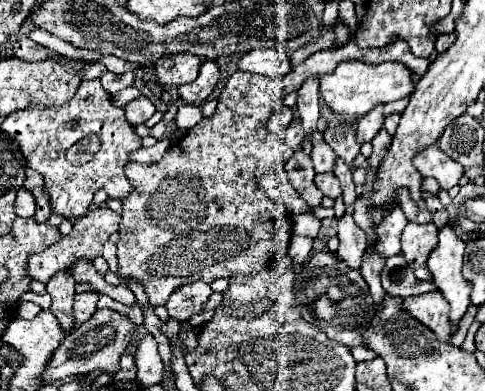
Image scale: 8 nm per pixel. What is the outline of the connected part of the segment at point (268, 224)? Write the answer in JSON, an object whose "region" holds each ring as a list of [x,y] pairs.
{"region":[[[398,37],[396,41],[378,49],[360,49],[356,43],[348,43],[336,51],[314,53],[302,65],[296,65],[284,79],[270,79],[266,75],[236,71],[228,79],[226,87],[218,97],[216,113],[212,117],[202,119],[196,127],[190,129],[190,133],[186,133],[180,141],[170,145],[170,149],[164,153],[160,163],[152,163],[152,165],[132,163],[132,161],[128,163],[126,177],[136,187],[136,193],[132,193],[128,199],[122,201],[124,213],[120,223],[120,241],[116,243],[118,279],[122,283],[128,283],[128,281],[142,283],[150,305],[156,307],[156,305],[164,305],[168,297],[186,283],[194,283],[194,281],[212,283],[214,279],[230,277],[234,273],[262,271],[270,265],[270,261],[286,253],[292,237],[292,219],[288,223],[284,205],[272,203],[256,187],[256,175],[262,175],[264,171],[280,169],[292,157],[292,149],[282,139],[278,139],[274,133],[268,131],[268,119],[274,113],[274,109],[282,105],[282,97],[286,89],[298,91],[300,83],[304,83],[306,77],[328,73],[332,71],[332,65],[342,61],[362,61],[362,63],[400,61],[416,75],[422,75],[430,65],[428,59],[416,59],[410,53],[408,43],[404,43],[404,39]]]}

